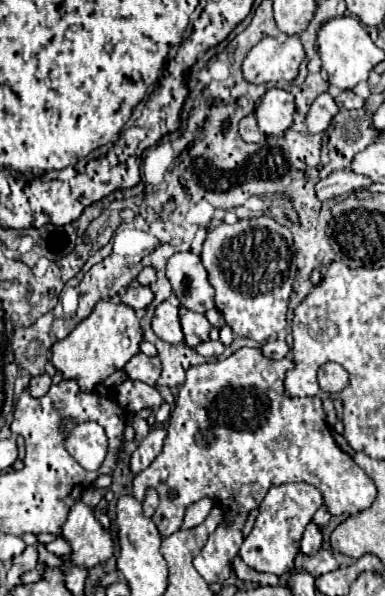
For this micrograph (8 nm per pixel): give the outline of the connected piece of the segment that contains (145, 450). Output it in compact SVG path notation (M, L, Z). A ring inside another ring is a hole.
M154 427L146 435L146 439L138 443L138 449L132 453L132 459L130 459L130 471L134 475L140 473L140 471L144 471L162 453L164 437L166 437L166 429Z

